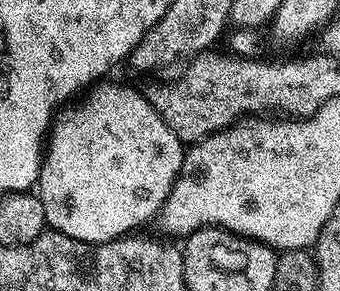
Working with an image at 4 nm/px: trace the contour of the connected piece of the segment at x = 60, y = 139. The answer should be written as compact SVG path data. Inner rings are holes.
M112 79L91 86L83 96L65 104L53 116L40 162L38 196L46 211L47 228L91 245L114 241L139 230L136 228L151 217L153 220L174 187L186 152L139 88L131 89L108 80Z

